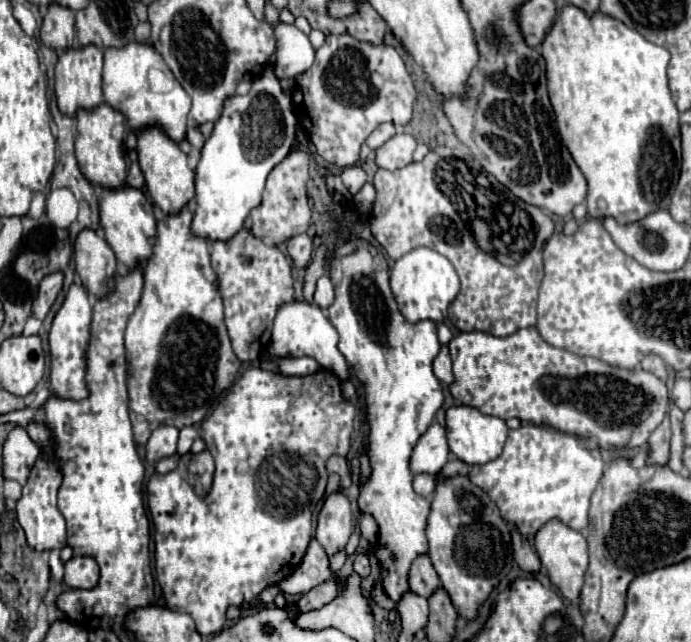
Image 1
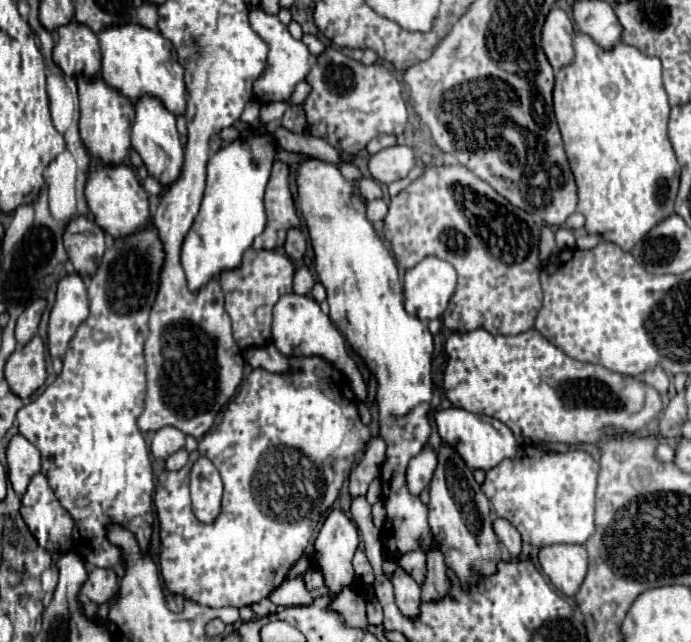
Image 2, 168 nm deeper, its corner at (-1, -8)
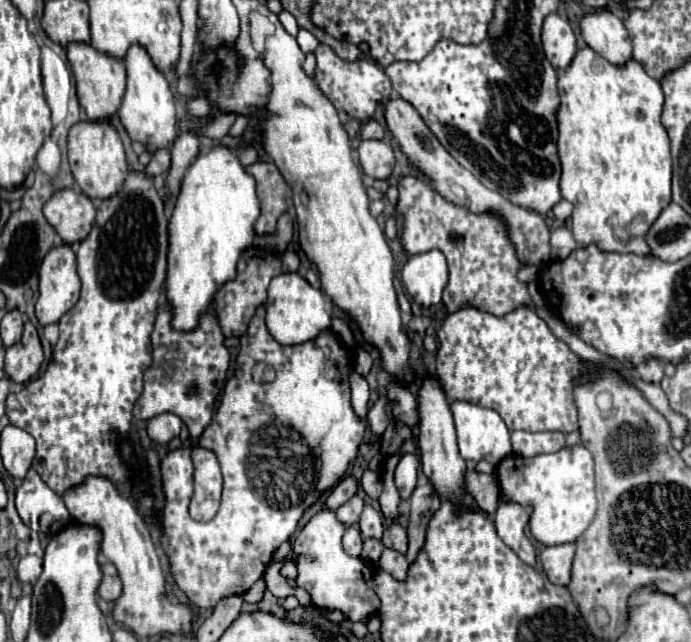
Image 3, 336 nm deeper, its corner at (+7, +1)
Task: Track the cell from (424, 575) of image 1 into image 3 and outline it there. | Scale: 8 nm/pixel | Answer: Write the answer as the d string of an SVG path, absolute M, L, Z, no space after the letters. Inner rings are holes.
M390 525L386 531L384 531L384 537L382 537L384 545L388 549L396 549L400 553L406 553L408 549L408 537L406 537L406 531L400 527L400 525Z

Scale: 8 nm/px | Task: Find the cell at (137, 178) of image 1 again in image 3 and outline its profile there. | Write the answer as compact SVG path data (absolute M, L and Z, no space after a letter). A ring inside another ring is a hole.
M160 149L154 153L154 157L150 159L150 163L146 165L146 173L150 177L156 177L156 175L162 175L166 173L170 167L170 151L168 149Z

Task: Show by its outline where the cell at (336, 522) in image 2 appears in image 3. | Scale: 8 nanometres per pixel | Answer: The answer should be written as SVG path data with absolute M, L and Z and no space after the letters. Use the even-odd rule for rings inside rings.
M332 509L318 511L306 523L292 549L292 561L298 565L296 583L312 595L314 605L324 609L340 609L350 621L368 621L368 617L380 607L380 601L370 587L372 569L366 567L362 559L352 559L344 553L344 531L346 525L336 519L336 513Z

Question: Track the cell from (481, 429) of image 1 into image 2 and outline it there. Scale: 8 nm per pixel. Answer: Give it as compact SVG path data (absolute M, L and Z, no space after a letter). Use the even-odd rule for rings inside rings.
M462 408L432 410L430 418L436 422L440 438L444 442L448 442L452 448L456 448L456 452L462 456L462 460L470 468L492 470L504 458L514 458L516 456L518 442L516 442L512 430L496 418L484 416L484 414L474 414L474 412L468 412L468 410L462 410Z

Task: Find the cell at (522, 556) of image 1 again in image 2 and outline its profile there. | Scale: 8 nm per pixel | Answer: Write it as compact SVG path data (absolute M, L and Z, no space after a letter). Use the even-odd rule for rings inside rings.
M494 518L492 526L494 526L494 532L496 532L498 540L508 548L508 552L512 556L518 556L520 554L520 548L522 548L518 530L508 520L504 520L504 518Z

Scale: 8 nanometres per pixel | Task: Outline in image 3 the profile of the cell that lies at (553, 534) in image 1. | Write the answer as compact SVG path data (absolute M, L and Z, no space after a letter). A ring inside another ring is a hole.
M562 543L542 549L540 563L546 573L546 577L556 585L568 585L570 583L570 567L574 559L576 545L574 543Z

